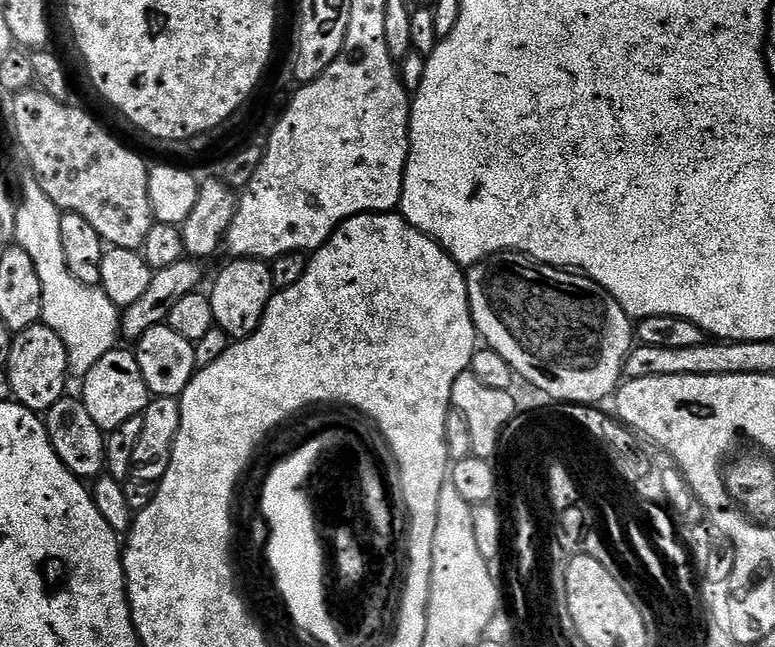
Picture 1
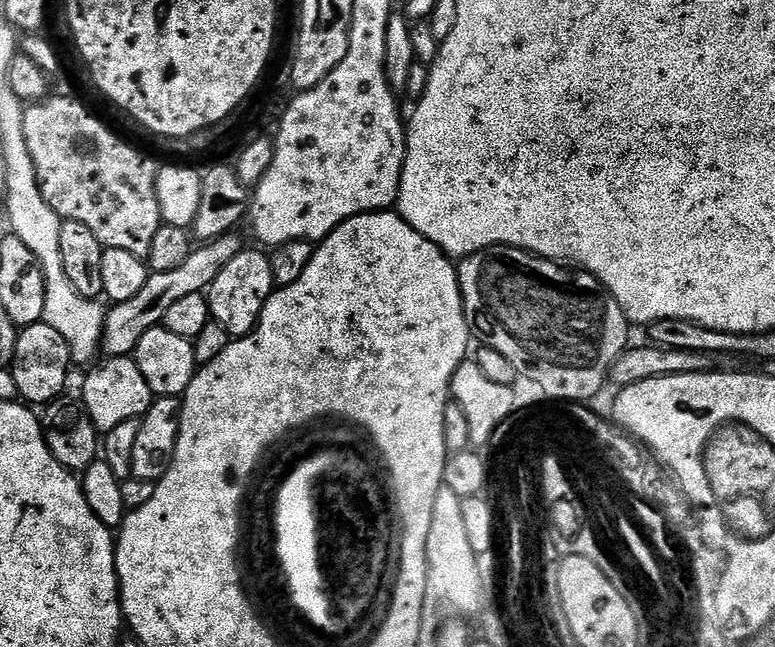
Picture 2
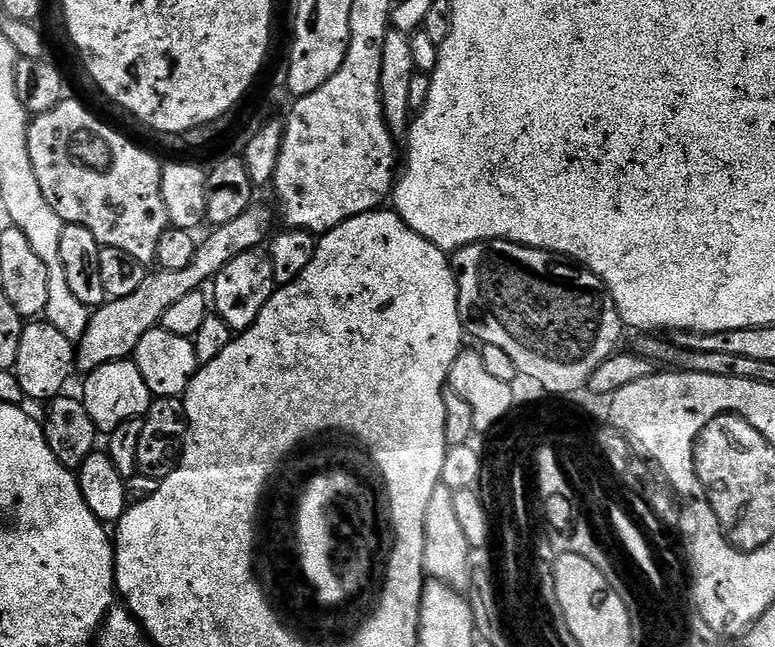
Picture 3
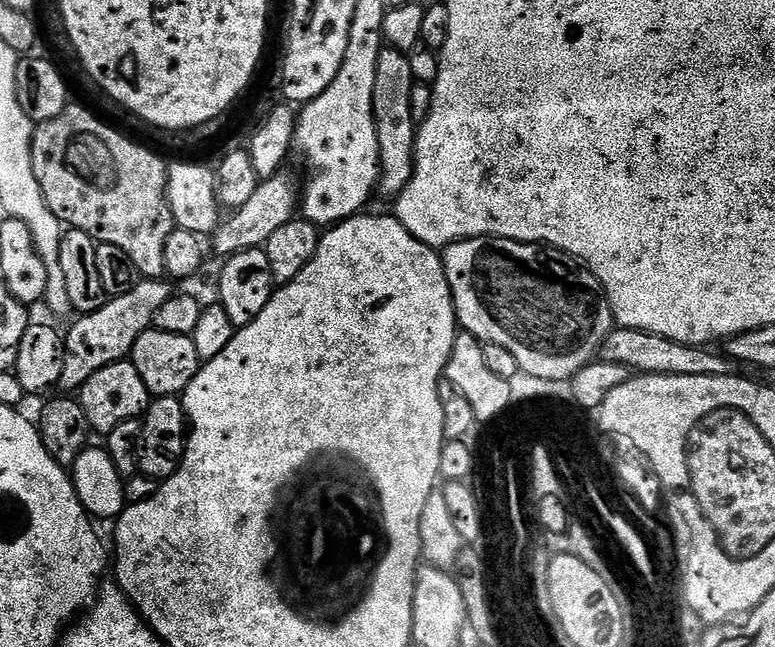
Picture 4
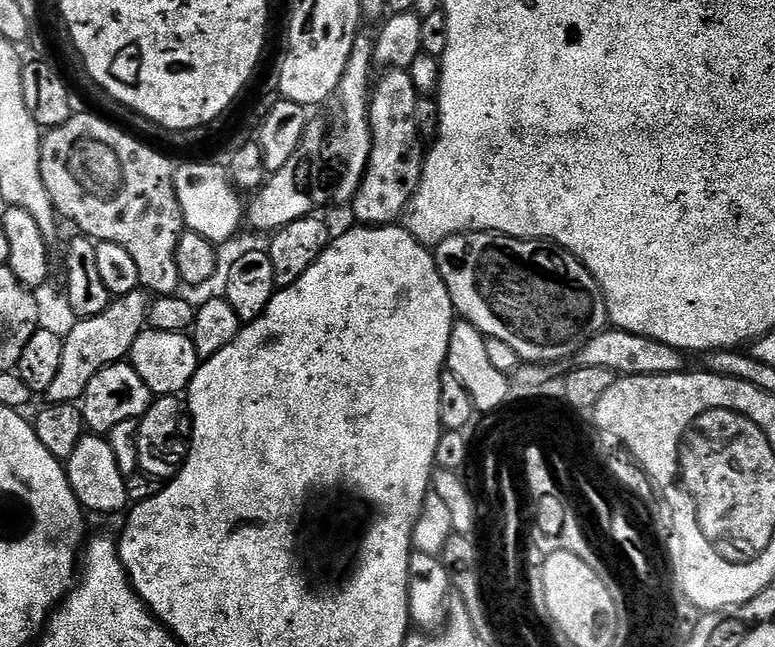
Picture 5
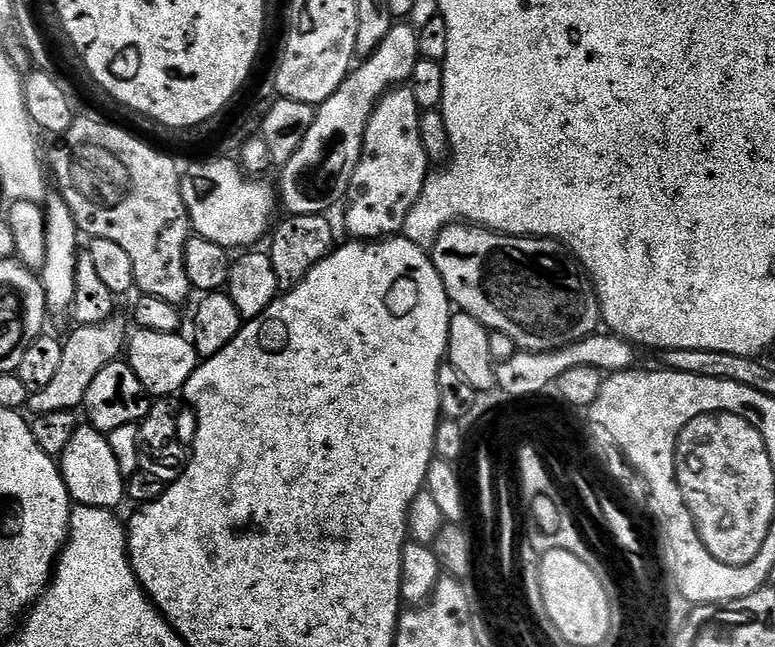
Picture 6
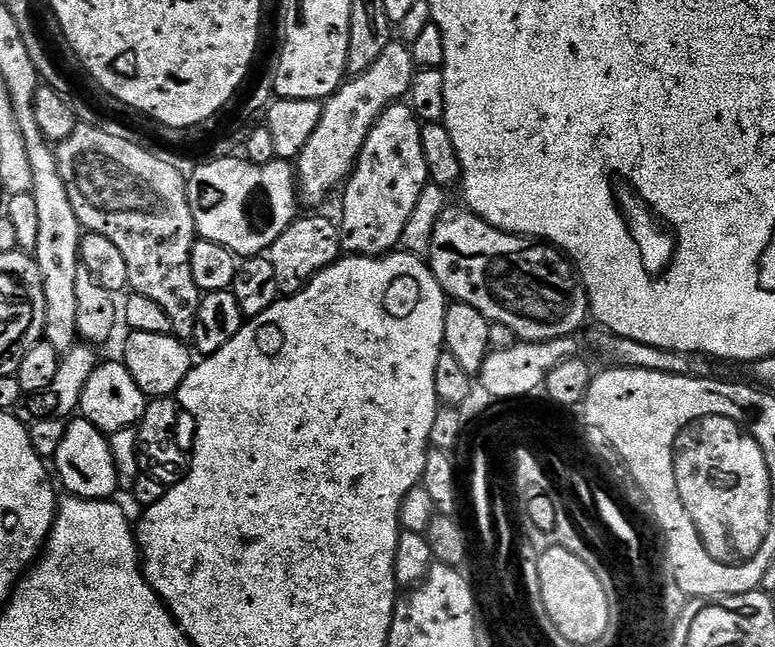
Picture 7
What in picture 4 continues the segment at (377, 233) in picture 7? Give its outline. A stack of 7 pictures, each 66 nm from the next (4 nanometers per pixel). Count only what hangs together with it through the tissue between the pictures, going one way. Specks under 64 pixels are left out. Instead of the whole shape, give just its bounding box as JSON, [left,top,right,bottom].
[374,46,417,198]

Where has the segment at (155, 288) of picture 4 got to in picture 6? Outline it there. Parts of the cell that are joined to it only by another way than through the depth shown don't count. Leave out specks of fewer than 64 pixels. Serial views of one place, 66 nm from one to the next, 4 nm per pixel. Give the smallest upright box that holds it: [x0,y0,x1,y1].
[26,314,130,417]

